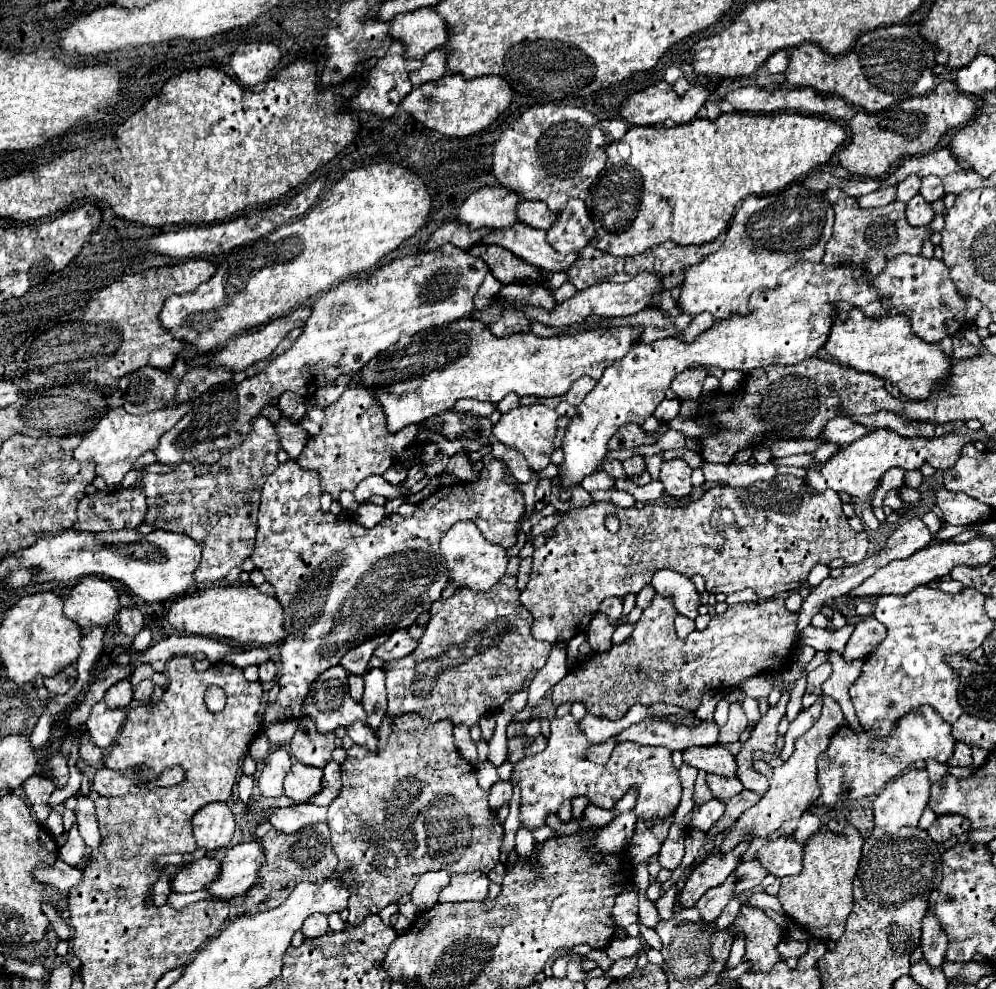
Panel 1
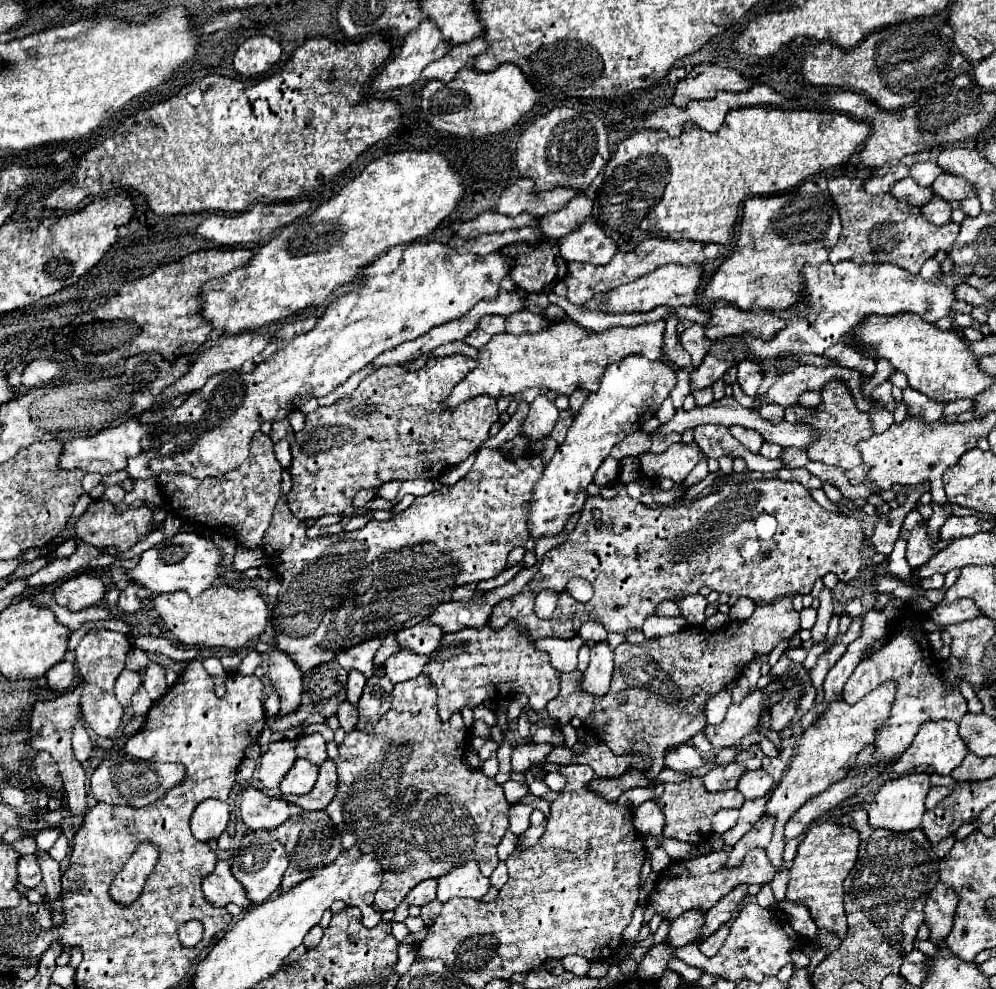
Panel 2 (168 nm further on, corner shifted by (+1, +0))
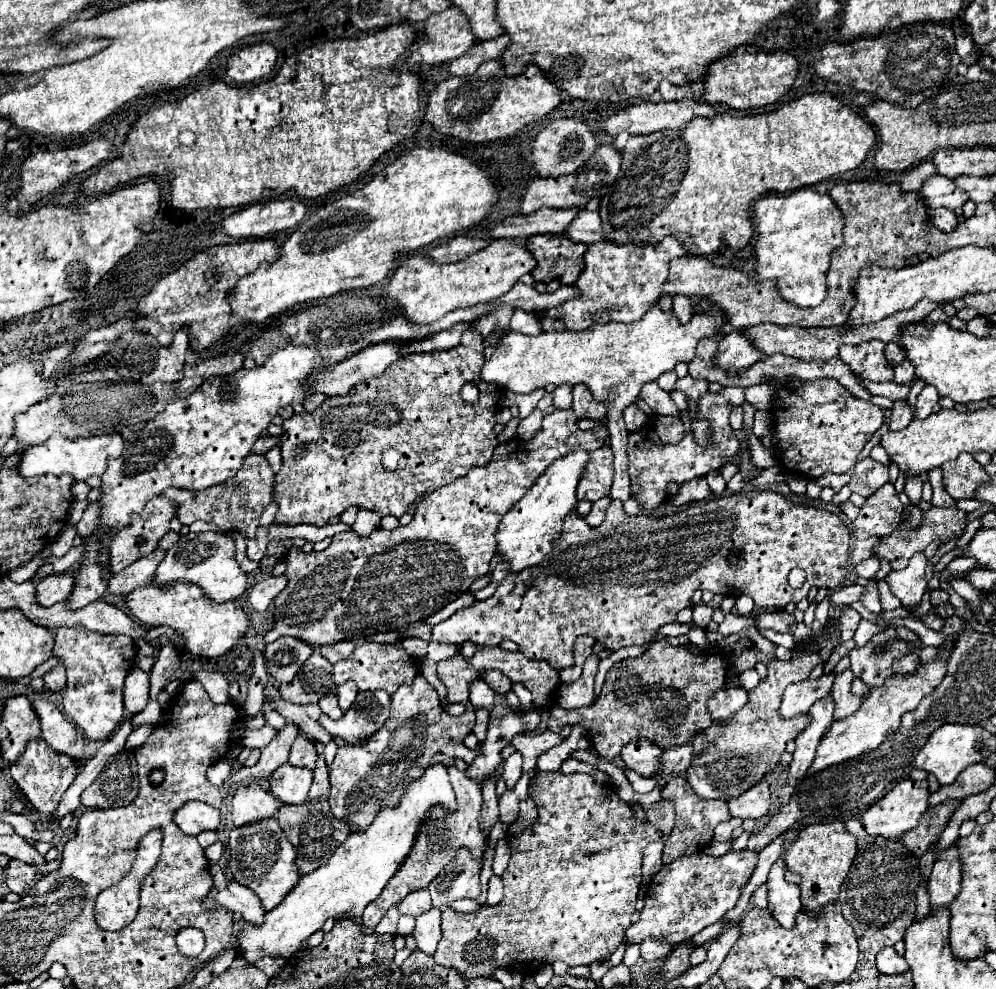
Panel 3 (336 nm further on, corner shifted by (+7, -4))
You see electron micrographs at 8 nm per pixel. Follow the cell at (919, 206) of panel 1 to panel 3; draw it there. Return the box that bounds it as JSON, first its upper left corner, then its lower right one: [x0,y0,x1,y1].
[932,208,958,232]

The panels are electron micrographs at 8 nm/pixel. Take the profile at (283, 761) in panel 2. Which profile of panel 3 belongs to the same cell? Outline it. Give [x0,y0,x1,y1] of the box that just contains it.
[229,722,298,784]

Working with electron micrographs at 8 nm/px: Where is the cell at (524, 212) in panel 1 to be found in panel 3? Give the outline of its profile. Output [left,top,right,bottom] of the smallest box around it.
[562,208,606,242]

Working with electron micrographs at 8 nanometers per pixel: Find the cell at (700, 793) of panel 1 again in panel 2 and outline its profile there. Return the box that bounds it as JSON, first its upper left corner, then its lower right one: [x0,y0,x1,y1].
[658,778,744,844]

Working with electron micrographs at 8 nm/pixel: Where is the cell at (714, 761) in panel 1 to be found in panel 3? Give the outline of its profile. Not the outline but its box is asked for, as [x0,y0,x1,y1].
[620,740,664,776]

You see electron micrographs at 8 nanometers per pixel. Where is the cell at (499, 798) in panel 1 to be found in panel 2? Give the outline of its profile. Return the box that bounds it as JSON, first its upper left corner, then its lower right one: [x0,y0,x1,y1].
[504,780,528,806]

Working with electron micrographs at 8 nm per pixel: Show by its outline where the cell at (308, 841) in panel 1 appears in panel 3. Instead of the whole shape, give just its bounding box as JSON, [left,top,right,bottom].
[278,798,350,876]

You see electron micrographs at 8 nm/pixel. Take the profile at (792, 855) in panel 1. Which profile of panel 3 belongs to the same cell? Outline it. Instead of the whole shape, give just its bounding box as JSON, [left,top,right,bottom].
[624,850,756,946]

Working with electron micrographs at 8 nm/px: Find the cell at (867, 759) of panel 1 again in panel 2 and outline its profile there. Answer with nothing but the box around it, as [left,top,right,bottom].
[890,722,970,776]

